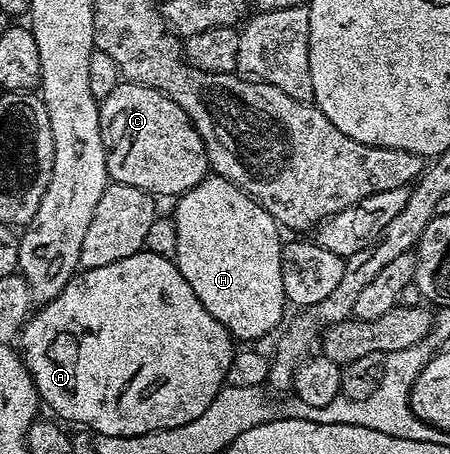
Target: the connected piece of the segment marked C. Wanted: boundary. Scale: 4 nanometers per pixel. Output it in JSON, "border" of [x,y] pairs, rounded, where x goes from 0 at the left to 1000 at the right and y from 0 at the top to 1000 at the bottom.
{"border":[[[267,178],[260,196],[251,196],[251,205],[242,205],[242,214],[233,214],[220,229],[220,273],[224,311],[233,319],[238,392],[249,403],[296,407],[338,434],[396,434],[429,416],[464,383],[460,330],[411,240],[402,240],[393,222],[367,214],[367,205],[349,196],[331,196],[311,183]]]}

